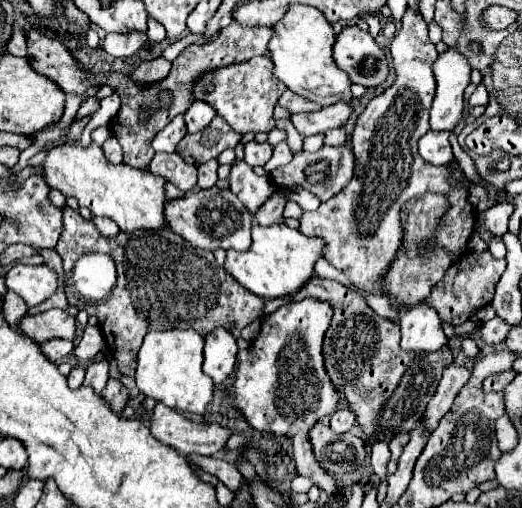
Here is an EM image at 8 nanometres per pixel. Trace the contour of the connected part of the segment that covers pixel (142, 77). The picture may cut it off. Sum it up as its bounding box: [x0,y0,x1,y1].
[131,56,171,84]

